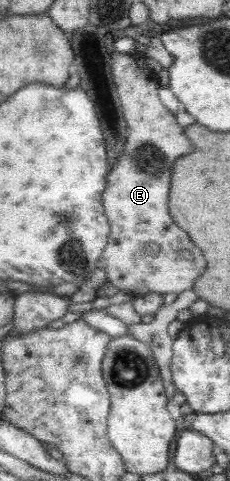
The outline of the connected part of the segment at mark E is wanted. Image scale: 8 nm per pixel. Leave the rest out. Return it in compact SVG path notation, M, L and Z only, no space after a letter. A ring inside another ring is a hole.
M113 52L112 69L117 92L130 135L124 155L111 170L103 199L111 225L109 245L102 254L99 269L106 273L106 281L120 291L134 296L149 293L176 293L193 289L196 279L206 271L208 263L200 247L196 247L186 231L180 229L169 210L172 167L182 155L194 151L185 127L176 123L176 117L164 107L158 95L156 75L148 69L146 57L138 53ZM156 243L162 249L157 256L148 257L145 247ZM182 251L192 251L192 260L182 257Z

